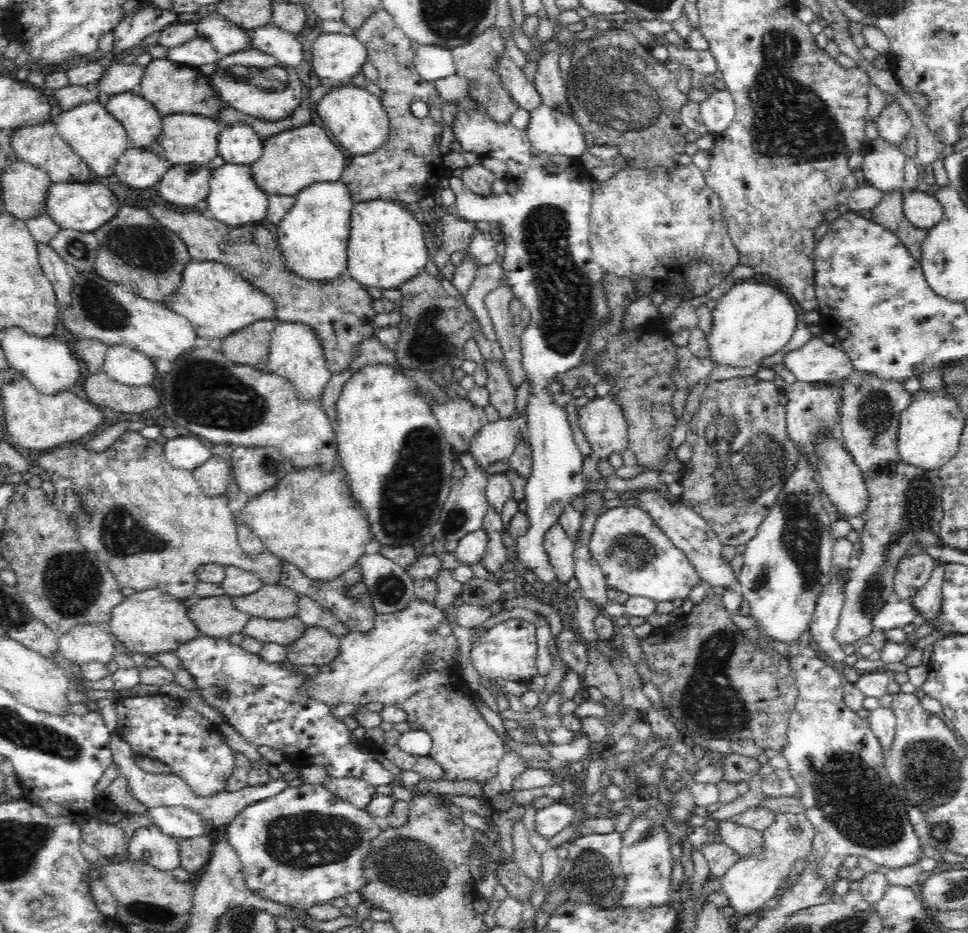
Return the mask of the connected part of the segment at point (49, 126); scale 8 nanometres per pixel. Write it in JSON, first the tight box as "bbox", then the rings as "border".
{"bbox":[11,121,100,183],"border":[[[54,121],[39,123],[34,126],[26,126],[11,131],[11,147],[18,160],[30,162],[32,166],[46,171],[53,183],[78,182],[92,183],[100,180],[96,173],[92,173],[90,167],[75,153],[75,150],[62,140],[56,130]]]}

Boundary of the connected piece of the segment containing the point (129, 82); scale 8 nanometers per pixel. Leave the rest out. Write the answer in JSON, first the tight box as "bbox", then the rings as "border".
{"bbox":[98,62,144,99],"border":[[[114,62],[98,82],[101,98],[106,99],[123,92],[136,92],[144,70],[140,65]]]}

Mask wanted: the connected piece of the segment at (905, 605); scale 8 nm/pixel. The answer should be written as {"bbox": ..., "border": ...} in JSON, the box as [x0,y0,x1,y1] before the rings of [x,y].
{"bbox":[871,599,922,630],"border":[[[893,599],[879,608],[878,614],[871,619],[872,630],[892,630],[892,628],[904,627],[912,624],[915,616],[922,616],[922,611],[914,607],[911,600]]]}

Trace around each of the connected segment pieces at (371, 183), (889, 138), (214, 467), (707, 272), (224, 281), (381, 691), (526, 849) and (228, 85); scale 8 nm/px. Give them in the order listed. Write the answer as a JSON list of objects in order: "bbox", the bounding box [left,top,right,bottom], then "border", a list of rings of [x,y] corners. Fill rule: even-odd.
[{"bbox":[340,6,444,205],"border":[[[380,6],[360,28],[346,30],[355,36],[366,48],[367,59],[378,70],[376,84],[384,90],[380,97],[387,114],[387,138],[382,146],[370,154],[354,155],[348,160],[340,176],[342,184],[350,192],[354,204],[380,199],[400,200],[416,205],[416,200],[437,190],[438,180],[443,177],[444,154],[440,153],[439,142],[434,140],[442,132],[442,100],[435,83],[424,80],[414,66],[414,56],[419,44],[411,41],[405,32]],[[422,100],[428,106],[428,115],[418,118],[410,112],[410,104]]]},{"bbox":[876,102,913,148],"border":[[[897,102],[886,105],[876,118],[877,131],[882,140],[887,144],[893,144],[899,148],[906,140],[908,134],[912,134],[913,124],[904,108]]]},{"bbox":[193,454,233,497],"border":[[[213,454],[202,466],[193,470],[199,489],[208,497],[222,497],[230,486],[233,467],[230,462]]]},{"bbox":[589,164,739,297],"border":[[[676,164],[670,169],[632,168],[629,165],[616,171],[605,182],[594,180],[591,185],[593,205],[589,242],[594,262],[604,273],[636,281],[640,278],[664,278],[672,289],[678,283],[684,283],[694,297],[700,297],[720,284],[738,266],[739,253],[728,237],[720,200],[715,192],[711,192],[704,173],[696,164]]]},{"bbox":[163,260,275,341],"border":[[[191,260],[182,272],[178,288],[166,296],[163,304],[190,322],[202,341],[222,341],[253,322],[275,321],[275,308],[270,296],[260,293],[230,267],[214,261]]]},{"bbox":[304,596,507,785],"border":[[[416,596],[404,610],[377,614],[370,632],[352,631],[342,636],[338,656],[322,665],[318,676],[310,678],[310,686],[306,688],[304,698],[330,706],[330,709],[342,704],[367,705],[373,702],[384,706],[396,705],[407,713],[408,723],[418,722],[421,730],[431,735],[433,746],[429,757],[443,770],[444,779],[476,780],[483,785],[486,780],[498,775],[498,766],[507,748],[498,733],[490,728],[482,713],[473,705],[474,692],[468,690],[467,684],[462,684],[458,668],[460,664],[456,662],[458,640],[454,633],[450,621],[434,601]]]},{"bbox":[512,820,541,882],"border":[[[518,820],[512,826],[512,840],[514,841],[513,857],[521,871],[534,882],[541,877],[541,854],[536,852],[532,844],[530,844],[528,830],[524,826],[522,820]]]},{"bbox":[210,47,306,122],"border":[[[250,47],[243,51],[220,56],[216,63],[215,71],[210,75],[210,88],[222,97],[228,107],[235,108],[239,113],[248,114],[248,116],[268,122],[281,121],[288,118],[305,98],[306,94],[302,92],[304,86],[302,86],[294,67],[282,65],[273,56],[259,52],[258,49]]]}]

